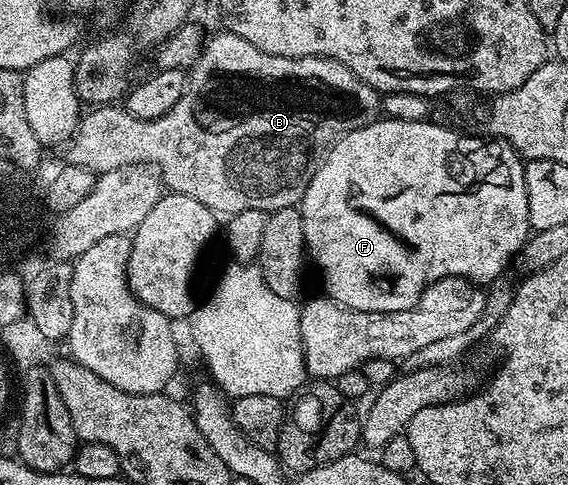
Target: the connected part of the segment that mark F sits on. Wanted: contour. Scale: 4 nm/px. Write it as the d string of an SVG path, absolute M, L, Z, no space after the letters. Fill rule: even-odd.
M377 118L373 124L362 126L358 130L341 136L316 166L316 173L306 186L306 194L300 199L299 209L304 227L304 243L307 255L320 267L320 276L324 279L323 291L342 306L362 310L363 312L401 312L417 307L421 303L420 295L427 284L435 280L444 280L447 276L465 276L468 280L489 282L496 275L502 275L507 264L528 243L528 203L526 202L526 178L524 177L525 161L519 152L510 144L499 138L480 136L463 136L452 128L443 128L428 120L402 122Z

